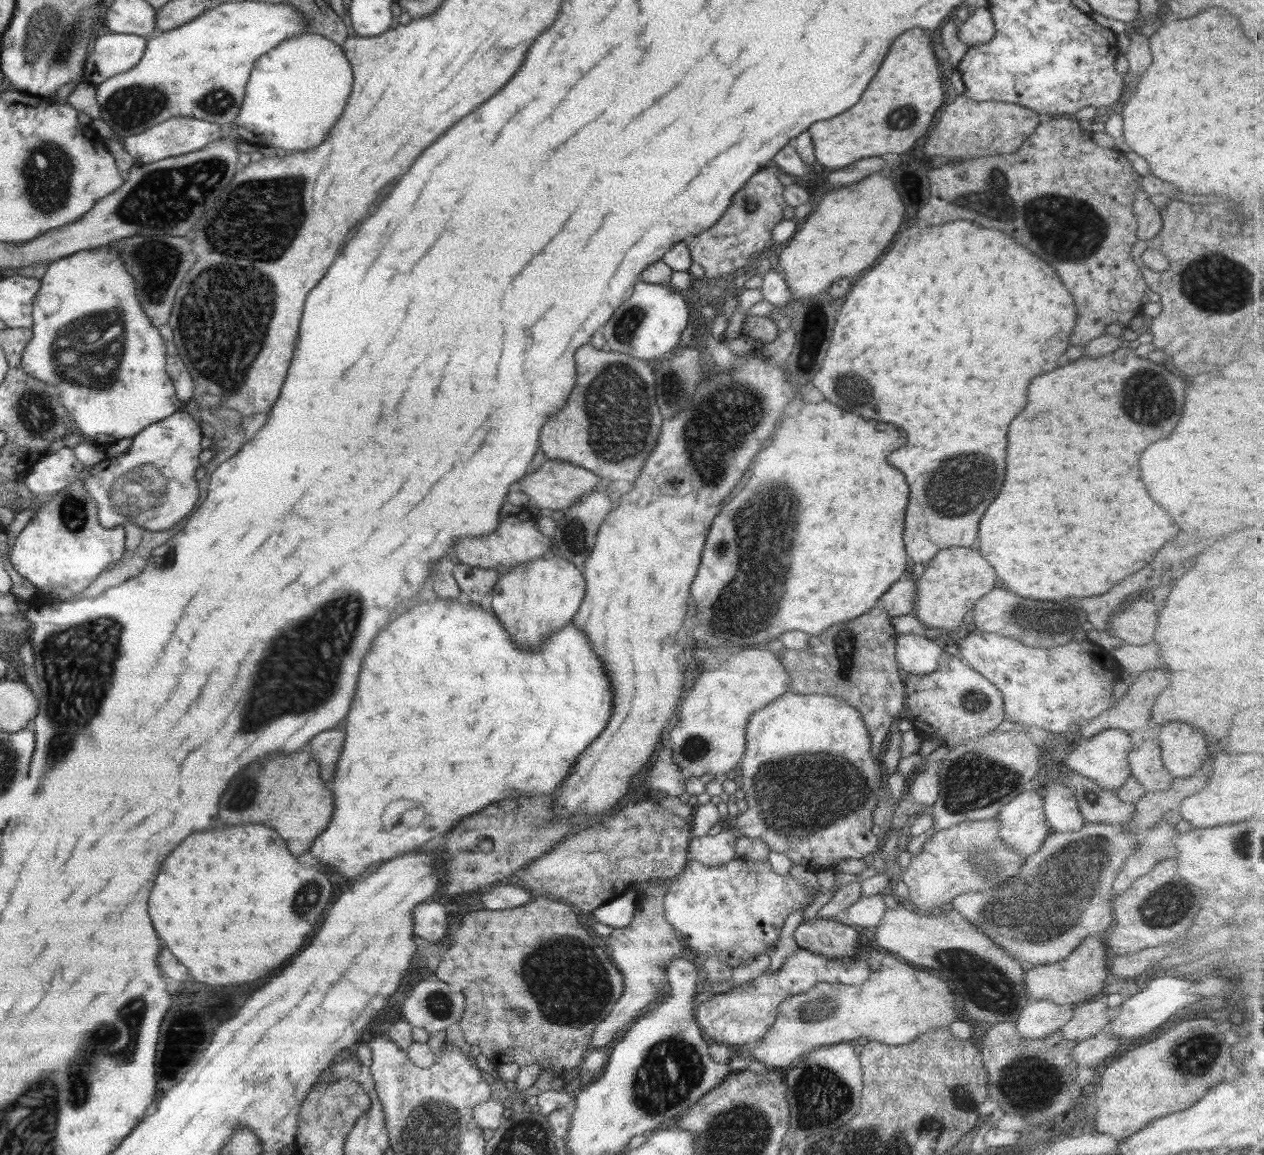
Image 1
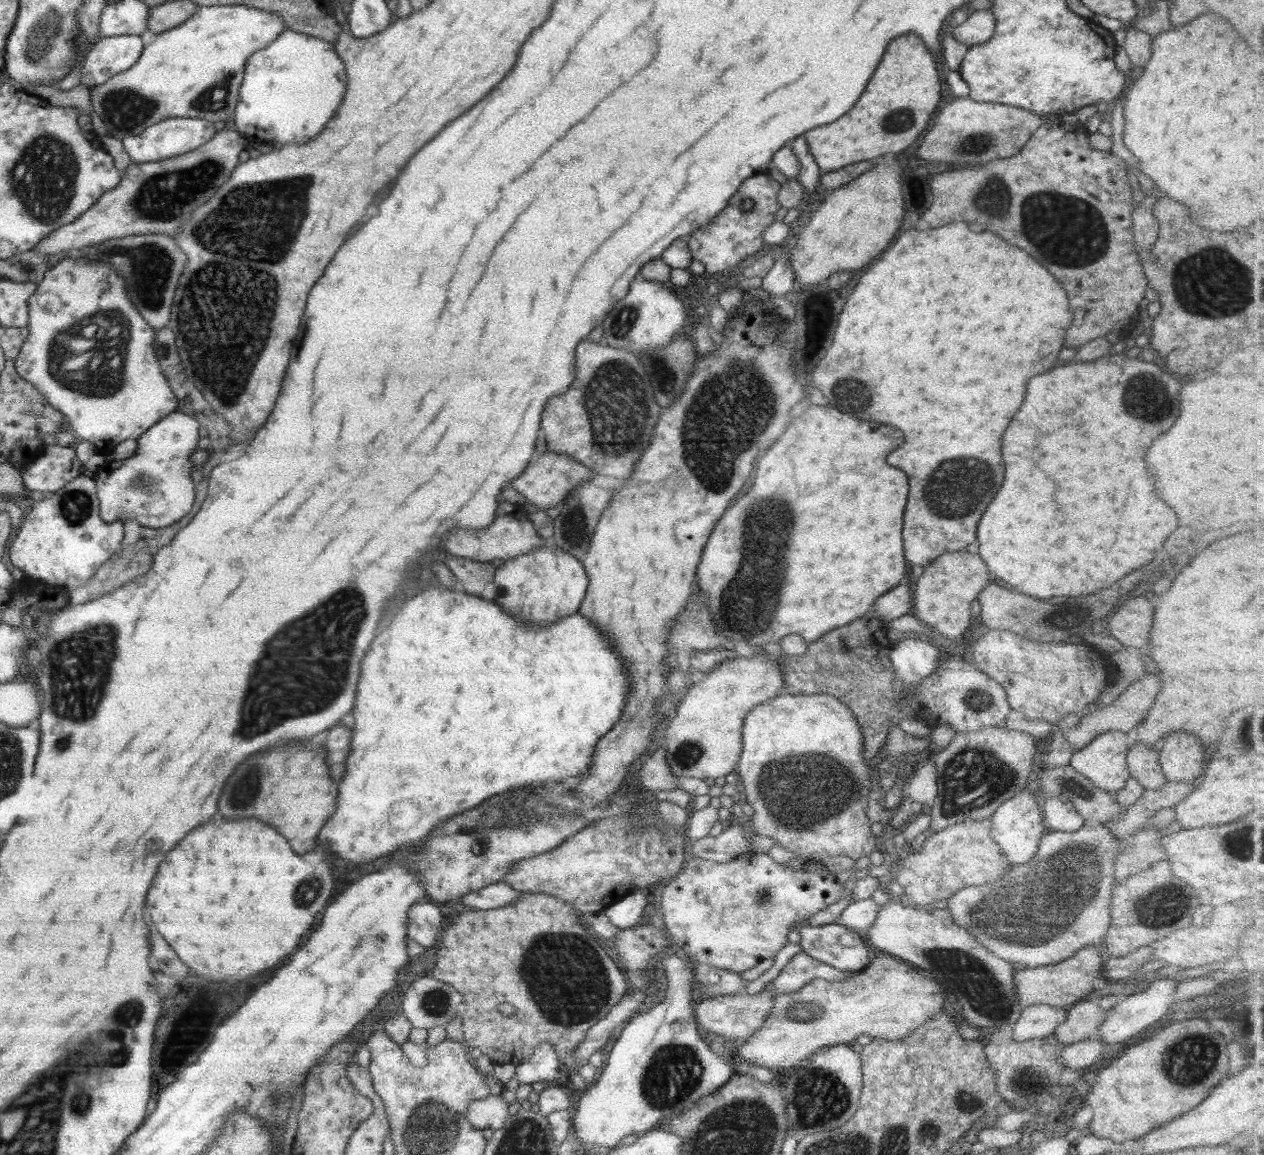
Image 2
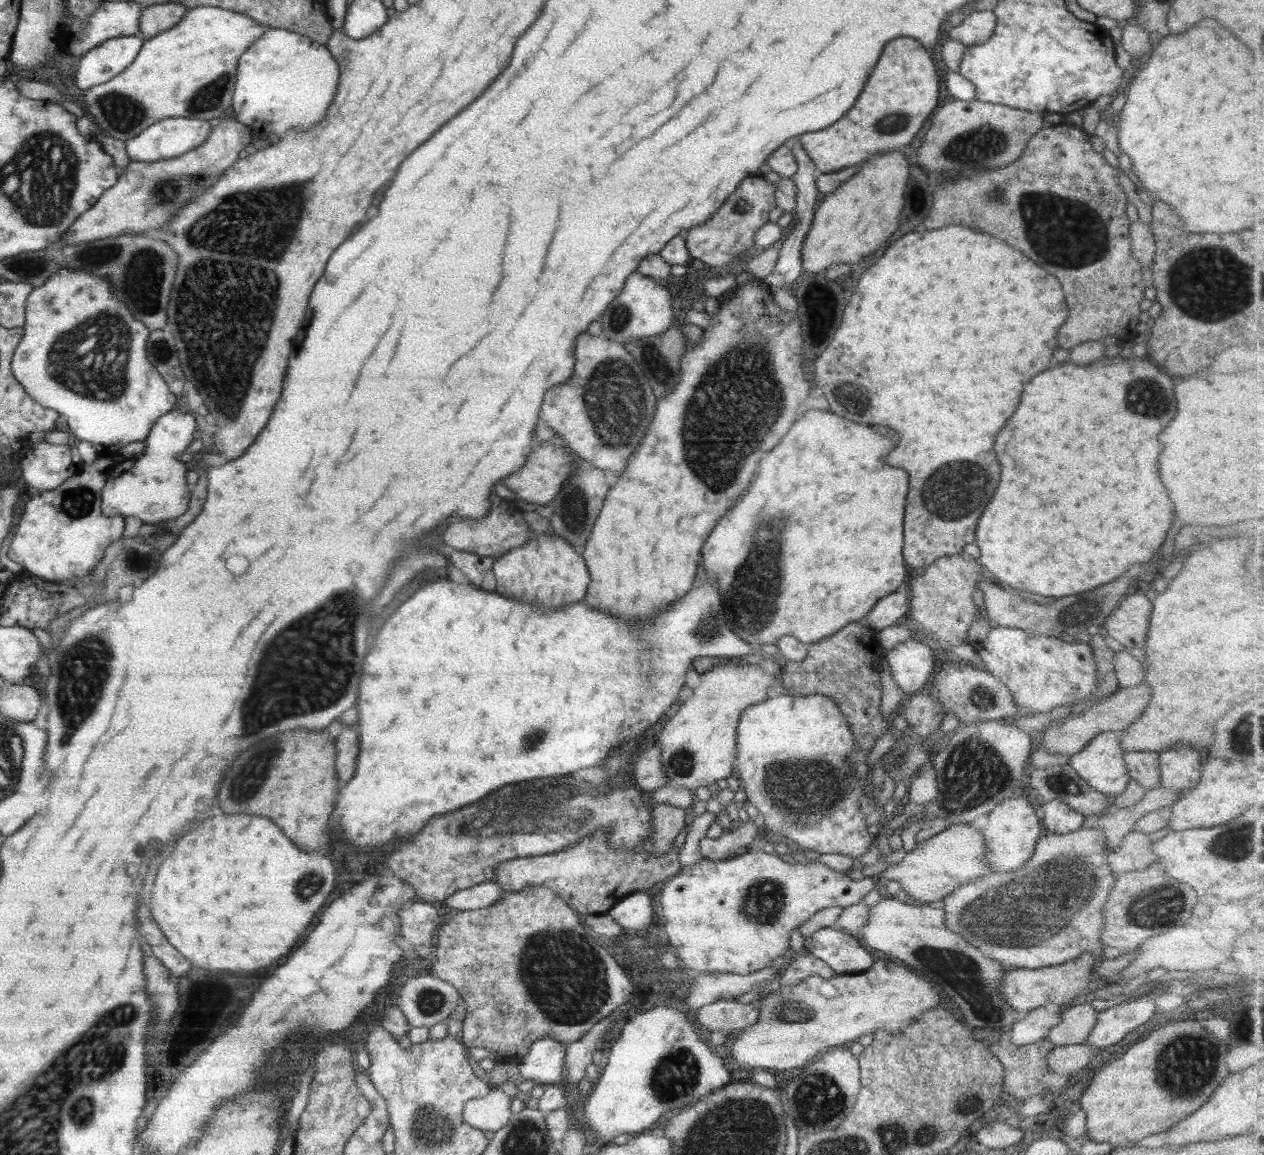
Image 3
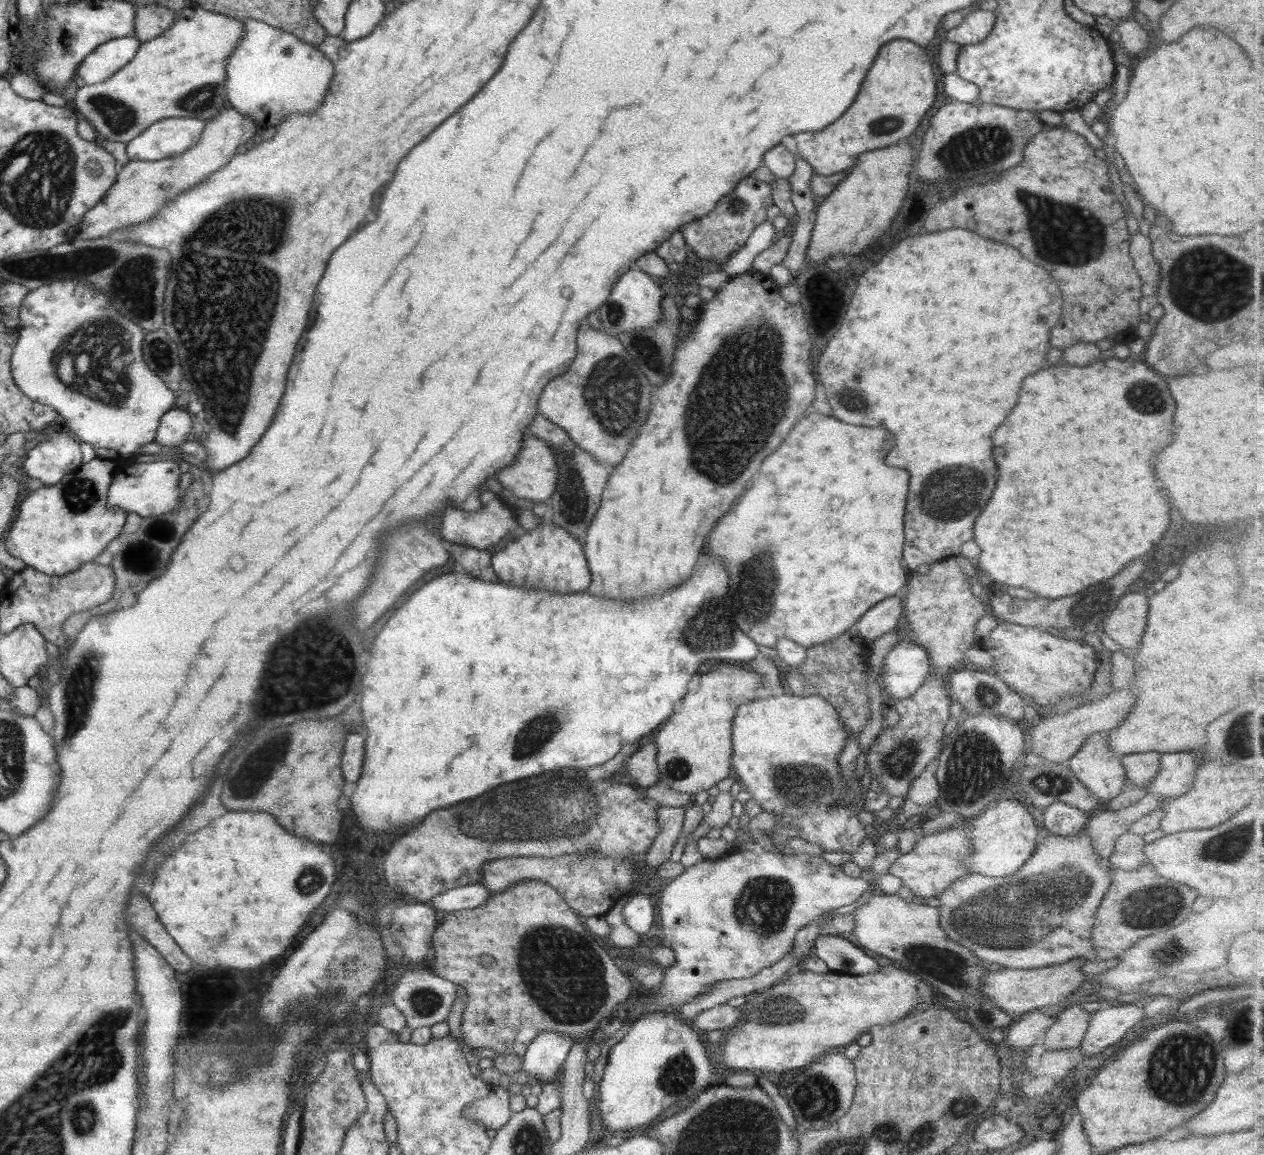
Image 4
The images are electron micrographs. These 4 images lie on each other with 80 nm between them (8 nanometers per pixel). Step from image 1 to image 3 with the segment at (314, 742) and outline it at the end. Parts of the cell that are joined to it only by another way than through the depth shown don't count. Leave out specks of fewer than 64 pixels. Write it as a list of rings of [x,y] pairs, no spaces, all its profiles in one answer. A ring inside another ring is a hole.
[[[348,726],[335,737],[336,776],[348,782],[354,776],[354,766],[359,753],[359,733],[356,727]]]

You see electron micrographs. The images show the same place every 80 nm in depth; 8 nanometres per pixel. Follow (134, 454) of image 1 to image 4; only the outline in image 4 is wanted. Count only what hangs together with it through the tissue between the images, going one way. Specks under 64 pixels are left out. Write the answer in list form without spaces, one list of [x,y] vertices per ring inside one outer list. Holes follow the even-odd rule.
[[[173,407],[160,419],[159,428],[154,442],[163,446],[181,448],[186,442],[186,437],[193,431],[193,420],[188,411]],[[133,460],[121,461],[122,468],[113,474],[108,487],[107,506],[121,508],[127,513],[136,512],[143,518],[174,512],[181,503],[182,491],[178,488],[181,472],[173,461],[136,464]]]

